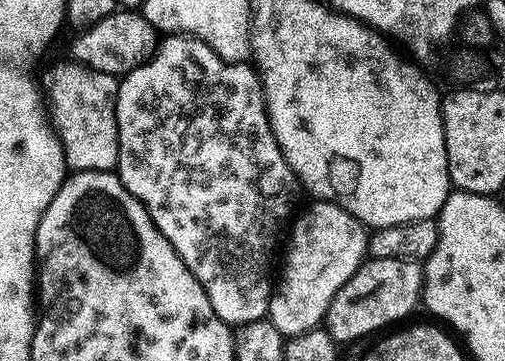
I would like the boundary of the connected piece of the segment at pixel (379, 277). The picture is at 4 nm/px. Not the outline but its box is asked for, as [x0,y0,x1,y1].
[324,258,422,344]

